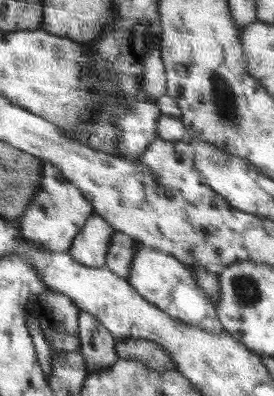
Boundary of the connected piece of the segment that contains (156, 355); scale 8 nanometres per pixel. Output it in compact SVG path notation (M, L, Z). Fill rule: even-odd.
M115 338L115 352L119 359L139 361L148 369L176 369L172 358L162 346L147 339Z

